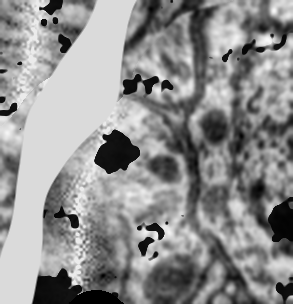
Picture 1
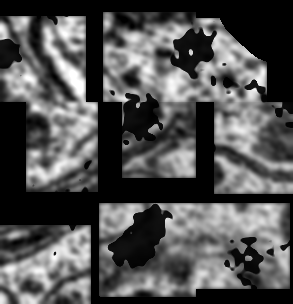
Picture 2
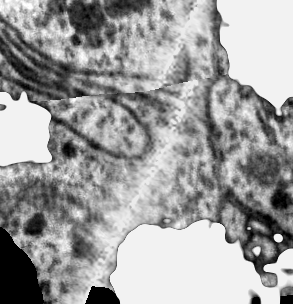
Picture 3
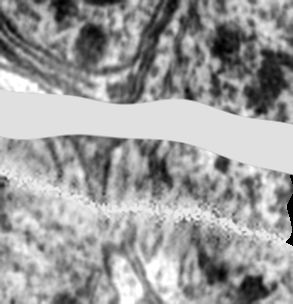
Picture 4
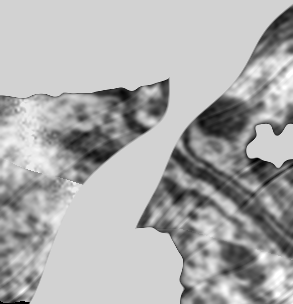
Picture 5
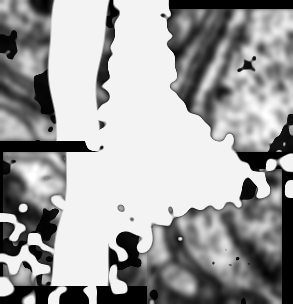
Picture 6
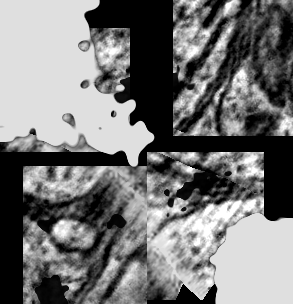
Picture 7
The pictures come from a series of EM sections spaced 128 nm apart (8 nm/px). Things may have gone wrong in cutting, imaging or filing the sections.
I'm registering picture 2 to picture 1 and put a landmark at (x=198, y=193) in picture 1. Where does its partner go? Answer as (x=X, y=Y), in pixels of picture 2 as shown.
(x=263, y=153)

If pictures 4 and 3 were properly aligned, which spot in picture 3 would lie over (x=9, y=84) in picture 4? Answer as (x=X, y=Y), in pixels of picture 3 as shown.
(x=82, y=109)

